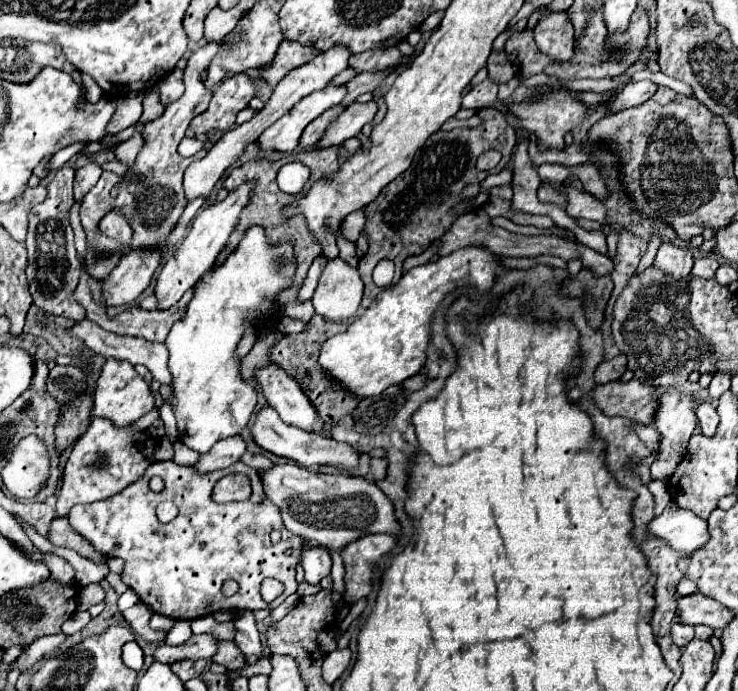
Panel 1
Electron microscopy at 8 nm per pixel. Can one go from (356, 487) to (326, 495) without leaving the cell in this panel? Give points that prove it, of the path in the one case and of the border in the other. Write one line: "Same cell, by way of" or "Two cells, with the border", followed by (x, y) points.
Same cell, by way of (341, 492)

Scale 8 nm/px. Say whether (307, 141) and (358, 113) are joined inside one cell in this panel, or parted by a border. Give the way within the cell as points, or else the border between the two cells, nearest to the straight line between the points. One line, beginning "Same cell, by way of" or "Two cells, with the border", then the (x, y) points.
Two cells, with the border (313, 148), (323, 137), (325, 130), (332, 125), (339, 114), (343, 113), (344, 107)

